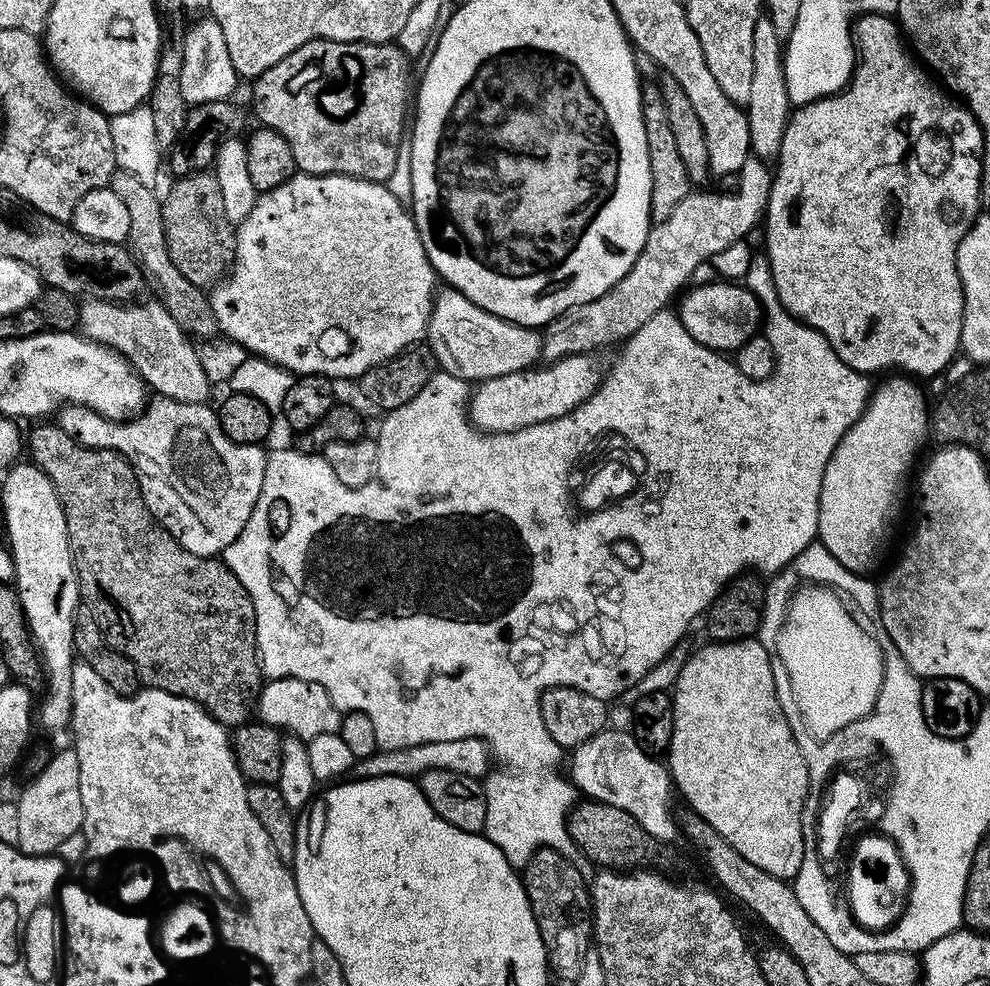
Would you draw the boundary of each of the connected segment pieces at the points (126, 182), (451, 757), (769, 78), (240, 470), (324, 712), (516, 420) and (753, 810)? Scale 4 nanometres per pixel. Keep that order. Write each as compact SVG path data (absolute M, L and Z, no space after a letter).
M117 170L112 176L110 186L118 198L126 205L126 211L130 213L130 234L127 243L130 245L130 251L136 257L141 269L146 273L147 279L156 283L159 299L164 305L164 309L172 315L174 322L182 331L187 332L189 337L208 336L212 338L217 335L218 329L212 301L209 293L203 288L194 286L190 278L182 278L178 266L170 258L166 250L166 234L164 233L164 223L162 222L162 203L159 195L155 196L153 185L143 184L134 174L121 172Z
M454 738L446 742L422 742L421 744L406 746L405 748L390 750L389 752L378 750L374 755L367 756L365 760L359 761L355 765L354 772L360 778L370 776L419 778L424 772L429 772L430 770L450 770L454 774L462 774L466 778L480 780L489 775L493 764L494 757L485 740L478 738Z
M767 14L761 15L760 21L754 26L754 75L746 111L752 152L765 162L779 157L782 134L786 130L790 115L786 74L784 73L784 49L782 37L774 30L774 22L770 22Z
M156 396L147 401L146 407L139 416L117 422L108 420L91 412L89 408L65 406L59 409L58 427L66 430L70 438L74 438L87 448L105 448L127 456L141 473L157 472L168 479L172 492L180 500L188 503L189 516L176 512L173 516L163 517L162 523L169 529L177 542L190 554L219 557L242 534L246 522L250 522L250 514L258 502L258 494L262 494L262 478L266 474L268 452L258 444L239 444L234 442L220 425L220 417L211 412L208 404L191 404L178 402L166 396Z
M287 676L285 679L268 680L256 699L256 714L261 723L285 730L307 742L321 734L339 732L343 713L333 704L333 700L321 683L308 682Z
M596 354L586 356L567 356L562 360L545 363L545 368L533 366L525 372L502 374L493 380L481 380L471 389L468 402L468 419L482 432L513 432L526 426L534 426L538 422L546 422L554 418L562 418L570 414L582 402L586 402L600 388L600 382L606 375L605 365L600 365L601 357Z
M756 638L747 640L731 640L725 644L719 642L705 643L705 648L700 648L684 665L680 668L680 673L676 676L676 692L671 693L672 697L672 717L674 718L674 734L668 744L666 753L666 767L672 774L672 782L677 793L684 795L687 807L693 812L697 812L703 820L710 822L746 862L754 862L754 866L759 866L766 870L766 874L774 874L774 878L782 878L789 882L795 881L798 870L802 870L803 834L802 834L802 810L806 806L808 797L808 787L810 786L810 774L808 773L808 763L799 749L798 742L795 741L791 732L790 723L786 720L786 715L782 712L778 702L778 694L775 693L774 670L771 669L770 655L760 645Z

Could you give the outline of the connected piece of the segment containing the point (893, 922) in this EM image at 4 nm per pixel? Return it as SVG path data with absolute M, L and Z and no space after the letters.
M860 838L860 841L856 844L851 845L850 852L852 852L852 857L849 858L848 861L845 862L844 868L840 864L828 864L826 868L826 874L829 878L829 881L832 885L833 893L835 893L835 910L838 914L838 918L842 922L842 930L866 930L866 934L871 935L885 935L890 934L897 926L903 918L906 918L909 910L910 903L910 881L908 875L911 871L911 865L907 865L907 859L904 854L898 850L898 844L886 844L884 840L876 840L876 838Z

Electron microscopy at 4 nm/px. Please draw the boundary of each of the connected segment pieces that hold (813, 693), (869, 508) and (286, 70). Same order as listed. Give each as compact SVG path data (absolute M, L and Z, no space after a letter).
M805 586L793 596L788 613L784 615L784 625L780 628L776 654L789 674L794 696L800 696L798 707L804 708L804 720L808 720L808 728L817 732L820 740L838 734L838 730L850 726L850 722L858 722L858 718L872 709L882 690L884 656L876 645L876 637L848 613L847 607L849 605L842 599L840 592L831 587Z
M892 374L888 378L877 392L875 389L869 395L863 414L846 430L822 474L816 535L842 566L861 574L874 573L900 516L900 503L904 500L904 487L908 484L912 463L924 439L930 436L930 408L924 405L924 392L915 384L917 381L904 374Z
M311 40L306 42L306 46L298 46L294 54L286 54L282 62L274 62L270 70L251 81L252 108L263 127L273 128L286 138L286 142L290 142L290 154L294 154L294 162L301 173L310 176L359 176L375 184L387 182L390 174L394 174L394 162L398 162L398 150L406 139L406 125L410 120L414 76L412 80L408 64L409 57L392 42L359 44Z

